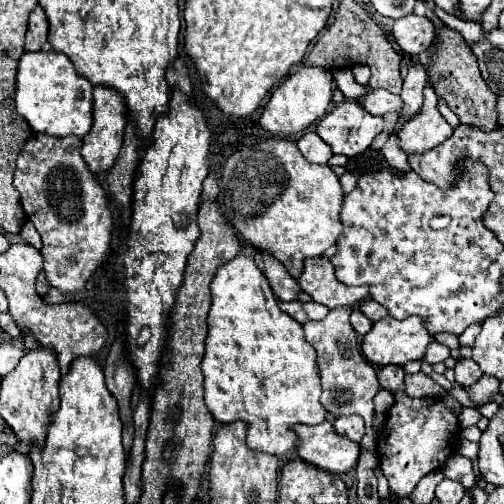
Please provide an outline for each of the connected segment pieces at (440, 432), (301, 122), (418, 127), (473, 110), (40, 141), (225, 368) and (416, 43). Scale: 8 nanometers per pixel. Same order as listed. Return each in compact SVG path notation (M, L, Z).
M383 366L377 372L379 384L385 390L395 394L395 404L389 410L389 418L379 432L377 438L377 456L383 476L389 482L389 488L397 496L409 496L417 482L433 472L439 470L449 454L455 452L455 444L459 438L459 422L453 412L443 404L439 398L409 398L403 392L403 368L401 366Z
M303 66L295 74L291 74L275 92L271 94L269 102L263 108L263 114L259 118L259 126L271 134L297 134L305 128L309 128L315 120L323 118L327 112L327 106L331 102L331 72L323 68L307 68Z
M431 88L423 90L425 102L421 106L421 112L413 116L403 130L399 132L399 144L407 154L413 152L425 152L433 146L441 144L453 134L453 128L447 124L447 120L437 110L437 96Z
M447 26L439 30L439 48L435 54L435 62L429 70L429 78L433 80L437 96L441 96L449 108L459 116L463 124L477 126L483 132L491 132L497 128L497 114L495 114L495 100L497 96L487 88L481 72L477 68L477 58L463 40L463 36Z
M33 134L23 150L17 156L15 166L15 188L21 192L21 204L29 216L29 220L35 224L37 232L41 234L43 248L43 272L47 278L47 284L53 288L59 288L65 296L71 296L75 302L81 302L85 298L85 284L91 278L91 274L97 270L97 266L105 260L111 240L111 210L107 206L107 194L101 188L97 176L87 168L81 152L81 138L77 136L45 136L45 134Z
M237 254L233 260L225 262L221 268L217 268L213 280L211 280L211 296L213 296L213 302L211 302L211 310L209 310L209 316L207 316L207 338L205 338L205 358L201 362L201 370L203 370L203 376L205 376L205 404L207 408L211 410L213 418L219 420L221 424L229 424L233 420L245 420L249 424L249 430L247 430L247 446L253 448L253 450L261 450L261 452L267 452L267 454L273 454L273 456L285 456L289 452L295 450L297 446L297 436L289 430L291 424L299 422L299 424L321 424L327 416L327 412L323 410L323 406L319 404L319 394L321 394L321 384L319 384L319 374L317 374L317 366L315 366L315 350L309 346L309 342L305 340L305 334L303 334L303 326L293 320L289 314L281 312L279 306L277 306L277 298L273 296L273 292L269 290L269 282L267 278L261 274L261 270L257 268L257 264L253 262L253 258L249 256L243 256L243 254Z
M409 14L409 16L395 22L391 34L393 34L393 40L399 44L399 48L405 54L415 56L415 54L425 52L433 44L435 26L425 16Z

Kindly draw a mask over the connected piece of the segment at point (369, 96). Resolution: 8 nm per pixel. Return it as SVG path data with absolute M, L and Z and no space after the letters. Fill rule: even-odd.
M367 88L367 92L357 98L357 102L371 114L379 114L383 116L385 112L399 112L403 102L399 100L399 96L389 94L387 90L371 90Z

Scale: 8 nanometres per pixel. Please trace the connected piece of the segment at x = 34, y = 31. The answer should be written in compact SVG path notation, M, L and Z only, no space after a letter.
M37 6L29 16L29 32L25 36L25 50L27 52L41 50L41 46L47 42L47 30L49 30L49 24L47 24L45 12L41 6Z

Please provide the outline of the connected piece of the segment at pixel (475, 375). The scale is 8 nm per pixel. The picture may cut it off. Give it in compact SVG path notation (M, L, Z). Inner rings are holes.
M467 358L467 360L457 360L457 366L455 366L455 382L459 382L461 386L465 386L465 388L469 388L469 386L473 386L479 378L483 376L483 372L481 372L481 368L477 366L477 362L473 362L471 358Z

